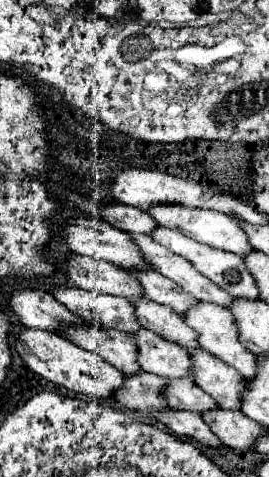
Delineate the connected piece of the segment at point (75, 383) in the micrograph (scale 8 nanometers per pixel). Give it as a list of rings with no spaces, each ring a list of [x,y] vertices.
[[[22,327],[20,341],[16,341],[16,351],[34,373],[38,373],[44,379],[48,379],[56,385],[62,385],[74,393],[92,397],[96,401],[108,399],[114,393],[114,389],[122,383],[122,375],[118,373],[118,369],[108,365],[96,353],[86,351],[86,349],[70,343],[68,339],[62,339],[58,333],[52,333],[52,331]]]

